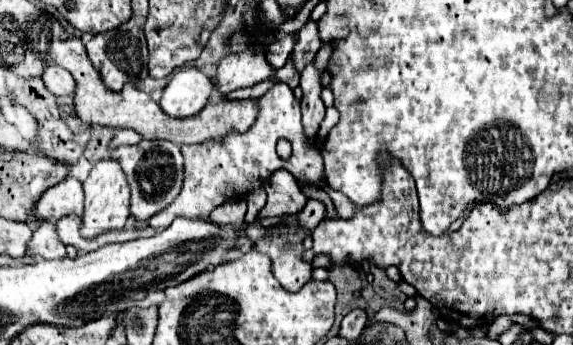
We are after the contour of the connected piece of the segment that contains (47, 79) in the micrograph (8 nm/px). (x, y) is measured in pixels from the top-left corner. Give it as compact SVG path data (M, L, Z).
M47 67L41 79L53 95L75 95L75 79L63 67Z

